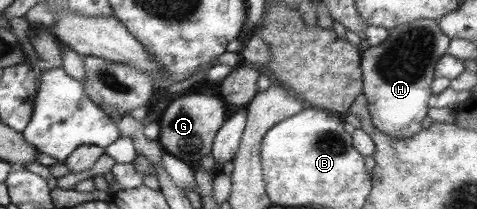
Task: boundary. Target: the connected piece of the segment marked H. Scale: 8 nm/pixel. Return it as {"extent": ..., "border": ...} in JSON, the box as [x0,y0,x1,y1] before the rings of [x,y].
{"extent":[360,19,449,137],"border":[[[417,19],[388,30],[388,36],[377,46],[370,46],[360,53],[360,68],[363,72],[362,95],[366,111],[375,129],[392,137],[413,137],[423,123],[427,99],[431,95],[431,79],[435,77],[435,68],[439,60],[447,53],[449,41],[441,30],[439,23],[433,19]]]}

